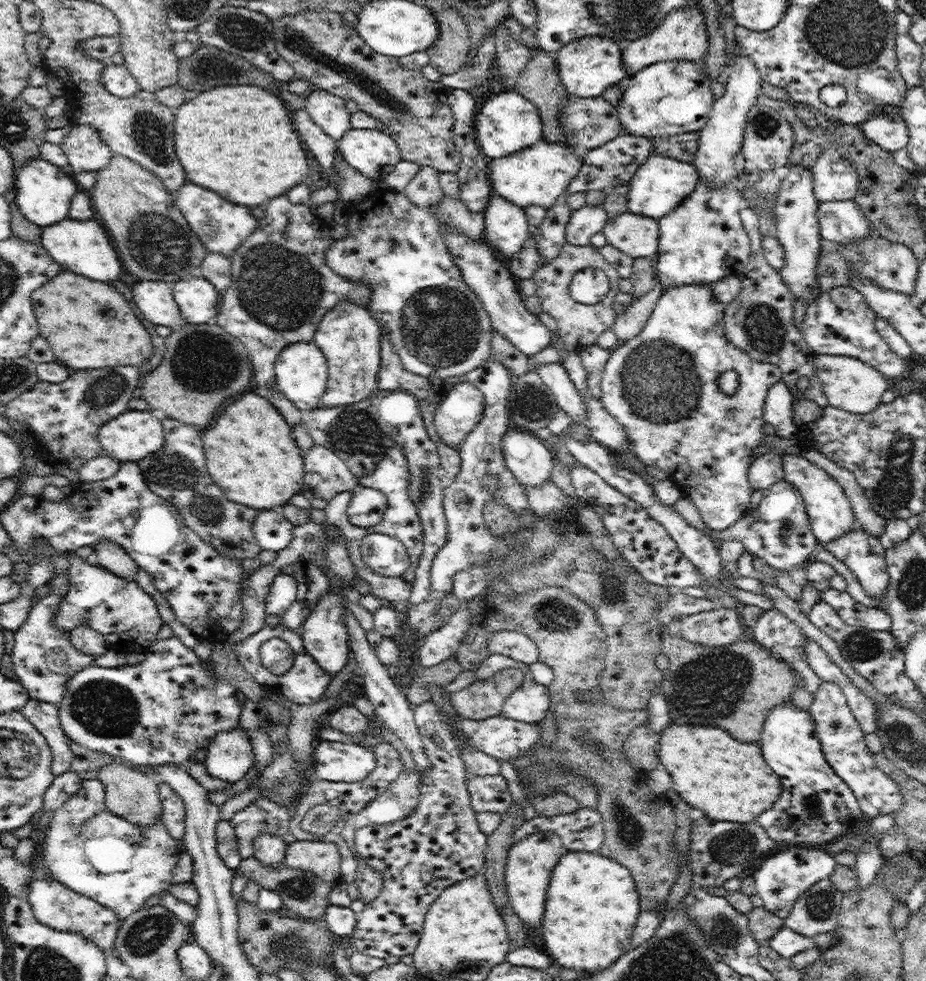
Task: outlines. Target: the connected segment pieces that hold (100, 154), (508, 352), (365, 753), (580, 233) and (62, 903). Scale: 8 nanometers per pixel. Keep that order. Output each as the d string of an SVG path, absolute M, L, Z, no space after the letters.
M72 124L70 132L59 145L66 153L68 162L76 173L84 170L99 171L113 157L107 143L90 125Z
M492 331L491 350L493 359L500 362L502 366L506 366L514 379L531 371L531 358L515 348L510 340L506 340L498 332Z
M323 742L313 750L312 777L332 782L365 780L377 767L373 751L354 742Z
M586 205L572 211L568 226L565 228L565 239L570 244L586 246L590 238L602 231L609 220L602 205Z
M38 876L31 880L28 898L36 920L42 924L52 929L62 930L62 932L79 933L90 942L97 944L104 953L113 951L116 956L114 941L122 921L114 914L114 910L103 907L95 900L74 892L71 888L58 882L57 879L43 879Z

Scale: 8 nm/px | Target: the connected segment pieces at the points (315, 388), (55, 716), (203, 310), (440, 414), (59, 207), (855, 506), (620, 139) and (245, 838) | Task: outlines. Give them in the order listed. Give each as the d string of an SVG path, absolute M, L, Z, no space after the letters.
M311 342L290 344L278 356L274 364L277 388L296 408L300 410L315 409L327 389L327 361L324 353Z
M29 699L21 711L45 736L52 751L51 769L54 776L60 776L70 770L71 762L74 760L73 750L70 748L69 738L59 719L59 705L38 699Z
M206 277L182 279L172 287L173 298L184 323L214 322L219 312L220 295Z
M467 381L448 388L435 410L434 426L438 437L450 448L458 449L481 421L485 396Z
M40 155L30 162L16 168L15 181L10 189L15 190L15 203L20 212L30 222L39 227L50 226L69 218L73 196L78 192L78 184L70 175L66 175L60 167L44 160Z
M810 450L806 458L812 463L816 463L823 468L836 482L843 488L846 496L850 499L852 510L857 522L872 536L880 536L886 526L885 518L882 518L874 508L870 506L864 494L864 489L858 484L855 476L843 466L832 462L818 450Z
M622 134L609 140L606 144L593 148L586 153L580 153L582 164L576 177L568 187L565 197L575 192L588 192L588 190L607 190L619 184L629 184L634 173L655 154L655 142L644 136Z
M259 797L252 804L240 810L230 819L229 824L237 836L238 850L242 860L246 857L253 857L252 841L254 841L256 836L260 836L262 833L275 834L280 837L284 836L284 834L289 832L290 820L291 817L287 807L278 805L274 803L274 800L266 799L265 797Z

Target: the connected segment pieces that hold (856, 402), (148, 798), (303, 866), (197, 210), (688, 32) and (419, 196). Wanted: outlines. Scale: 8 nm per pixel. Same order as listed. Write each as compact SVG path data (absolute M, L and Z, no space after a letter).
M816 354L815 372L827 396L828 405L846 412L863 415L872 412L881 403L882 394L893 386L877 369L852 356Z
M124 760L114 761L112 764L99 768L98 778L106 787L106 810L128 820L130 824L153 831L155 824L162 818L162 802L159 798L159 786L152 773L134 769Z
M292 842L287 846L282 862L286 867L310 871L325 883L340 881L341 858L337 846L332 842Z
M183 184L173 196L190 228L210 252L219 252L230 259L233 252L259 228L259 220L250 212L250 208L232 204L198 184Z
M683 6L673 10L650 34L630 40L622 46L622 62L630 76L643 68L664 60L684 60L703 63L709 49L705 18L698 6Z
M433 166L419 167L418 174L406 185L403 193L412 204L422 208L436 208L443 197L438 180L439 171Z

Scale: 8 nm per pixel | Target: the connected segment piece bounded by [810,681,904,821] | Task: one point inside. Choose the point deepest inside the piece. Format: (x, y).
(843, 743)

